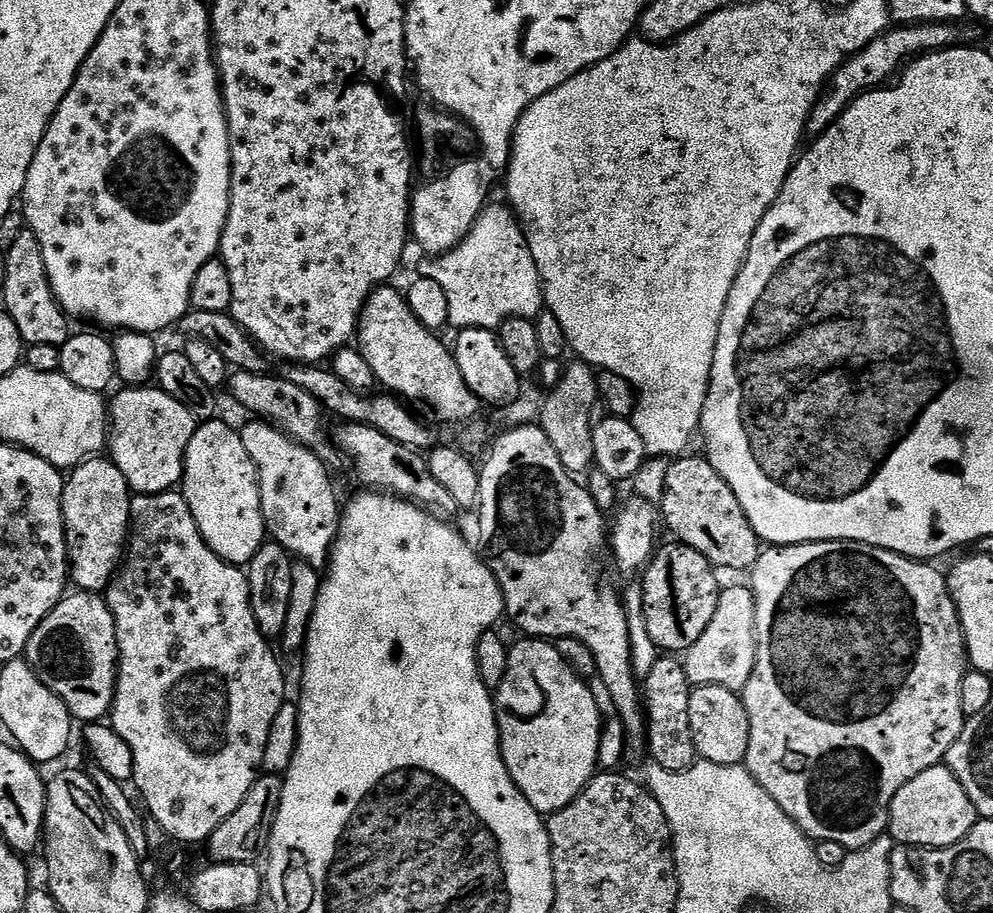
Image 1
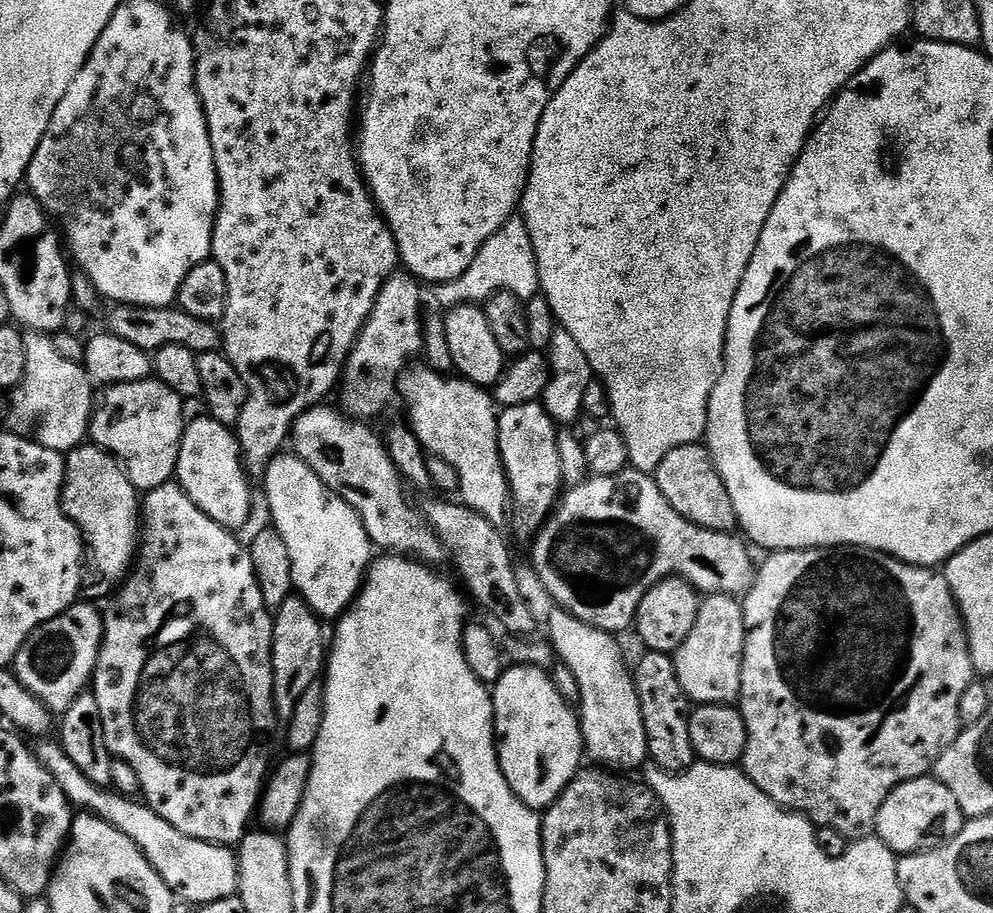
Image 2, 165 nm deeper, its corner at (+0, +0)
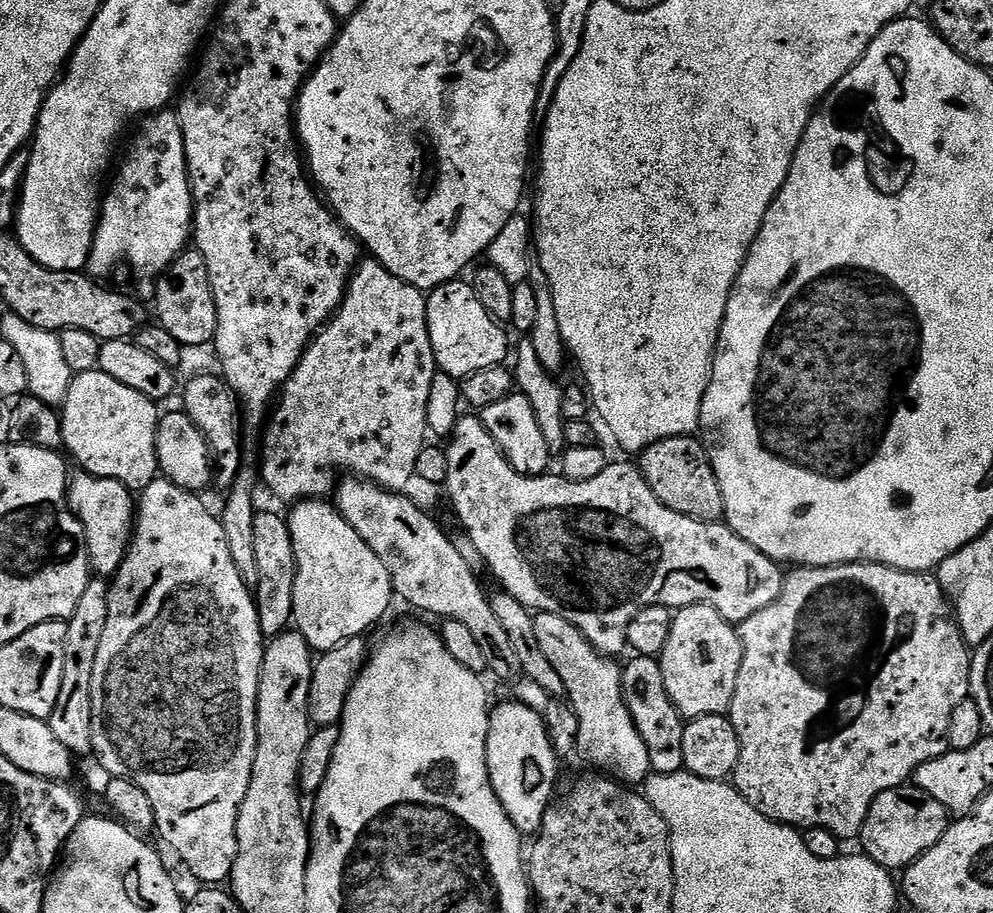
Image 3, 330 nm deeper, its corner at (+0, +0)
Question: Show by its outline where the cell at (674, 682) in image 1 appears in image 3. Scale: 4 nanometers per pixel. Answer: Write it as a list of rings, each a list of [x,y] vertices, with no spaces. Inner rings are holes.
[[[655,656],[631,657],[632,661],[620,669],[620,685],[622,686],[622,702],[626,710],[630,710],[630,718],[634,718],[634,726],[646,744],[646,754],[650,754],[650,766],[657,776],[672,776],[684,767],[682,758],[682,734],[686,723],[685,717],[670,702],[670,694],[666,694],[666,686],[662,682],[660,661]]]

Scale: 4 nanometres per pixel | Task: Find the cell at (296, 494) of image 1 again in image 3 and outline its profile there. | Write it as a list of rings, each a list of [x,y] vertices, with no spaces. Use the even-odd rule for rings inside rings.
[[[320,498],[293,503],[292,513],[286,516],[296,559],[292,624],[317,653],[334,650],[334,646],[355,636],[364,636],[367,628],[374,627],[387,614],[394,601],[390,570],[386,570],[382,558],[378,558],[362,538],[358,538],[358,530],[354,530],[354,526],[350,526],[331,503],[324,503],[328,502]]]

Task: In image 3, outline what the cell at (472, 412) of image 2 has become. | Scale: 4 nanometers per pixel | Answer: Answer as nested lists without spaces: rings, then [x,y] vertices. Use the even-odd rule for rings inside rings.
[[[464,414],[459,417],[456,425],[453,426],[450,439],[447,441],[447,443],[449,444],[446,444],[446,451],[448,454],[448,482],[446,485],[446,491],[448,491],[449,498],[452,499],[452,508],[454,511],[456,511],[457,518],[460,519],[460,523],[458,523],[459,527],[467,531],[470,538],[474,540],[474,546],[478,548],[479,553],[482,554],[482,558],[485,559],[485,562],[487,564],[487,571],[491,573],[491,575],[496,575],[496,580],[498,583],[500,583],[497,585],[499,585],[499,587],[503,589],[503,591],[508,592],[514,598],[518,598],[518,602],[522,602],[530,610],[535,610],[536,612],[549,612],[550,614],[558,614],[562,618],[566,618],[566,622],[570,622],[577,630],[579,630],[582,635],[587,640],[589,640],[604,656],[607,656],[609,658],[620,658],[620,655],[622,655],[623,652],[626,652],[628,627],[630,626],[632,619],[634,619],[634,617],[636,617],[643,608],[658,607],[667,608],[669,610],[679,610],[681,608],[685,608],[686,606],[705,604],[706,606],[710,606],[714,610],[718,610],[718,614],[722,614],[722,618],[726,618],[728,621],[730,621],[731,624],[739,626],[746,618],[750,618],[754,614],[758,614],[758,610],[766,610],[766,606],[770,606],[778,598],[778,594],[780,593],[782,586],[784,585],[785,573],[782,571],[781,565],[777,563],[777,561],[772,560],[766,554],[762,554],[754,546],[750,546],[750,542],[746,542],[743,538],[741,538],[741,536],[738,535],[738,533],[733,532],[732,529],[728,527],[727,523],[695,520],[694,518],[683,516],[682,514],[678,514],[674,510],[667,508],[665,504],[661,502],[658,497],[656,497],[654,490],[650,490],[650,486],[646,483],[646,481],[644,481],[644,475],[640,472],[639,467],[637,467],[635,463],[609,463],[608,467],[602,470],[602,474],[598,474],[598,478],[590,478],[586,482],[574,482],[573,480],[565,480],[563,475],[560,474],[555,474],[556,476],[552,476],[553,474],[545,474],[542,476],[523,476],[522,474],[518,474],[514,469],[512,469],[510,462],[504,456],[504,451],[501,450],[498,445],[496,445],[494,438],[486,430],[486,426],[480,420],[479,415],[468,415],[472,416],[466,416],[466,414]]]

